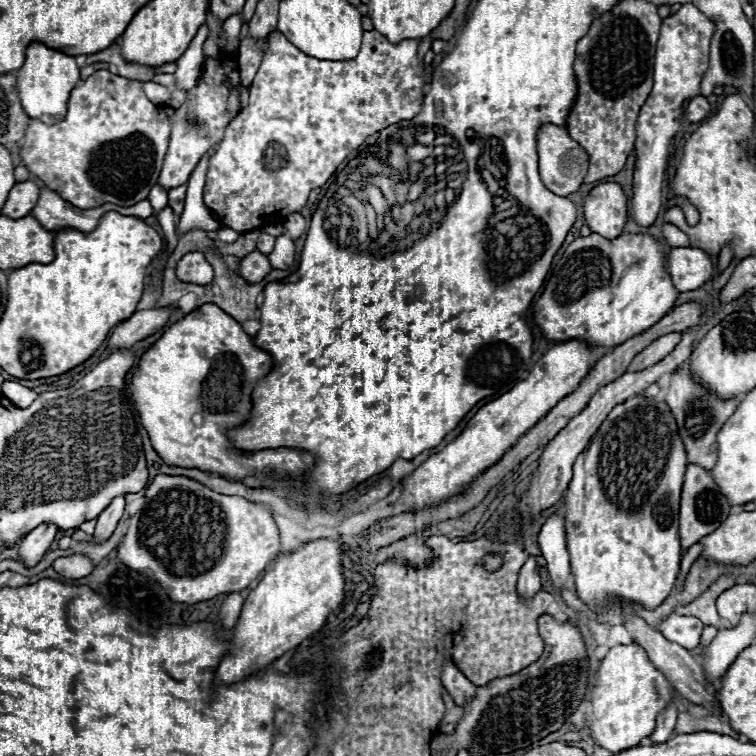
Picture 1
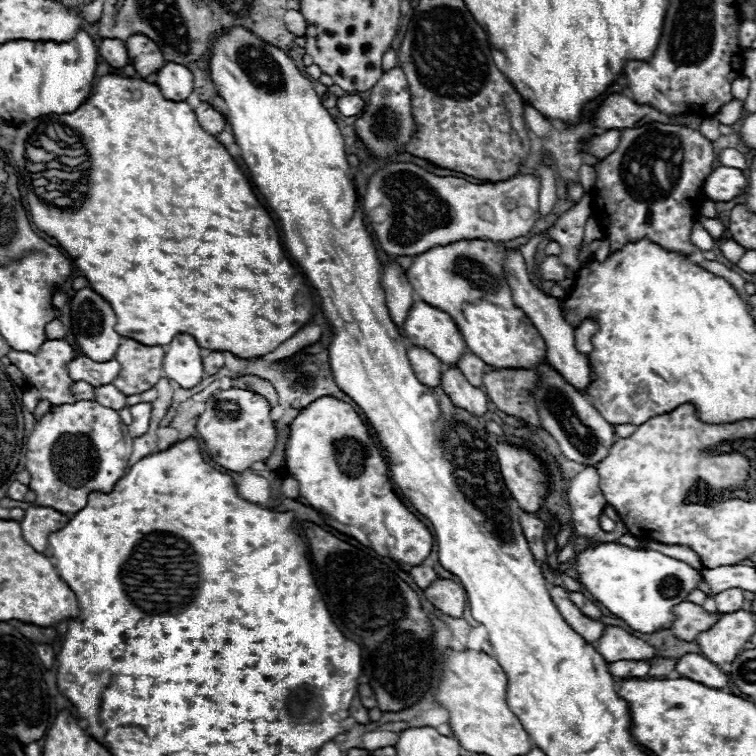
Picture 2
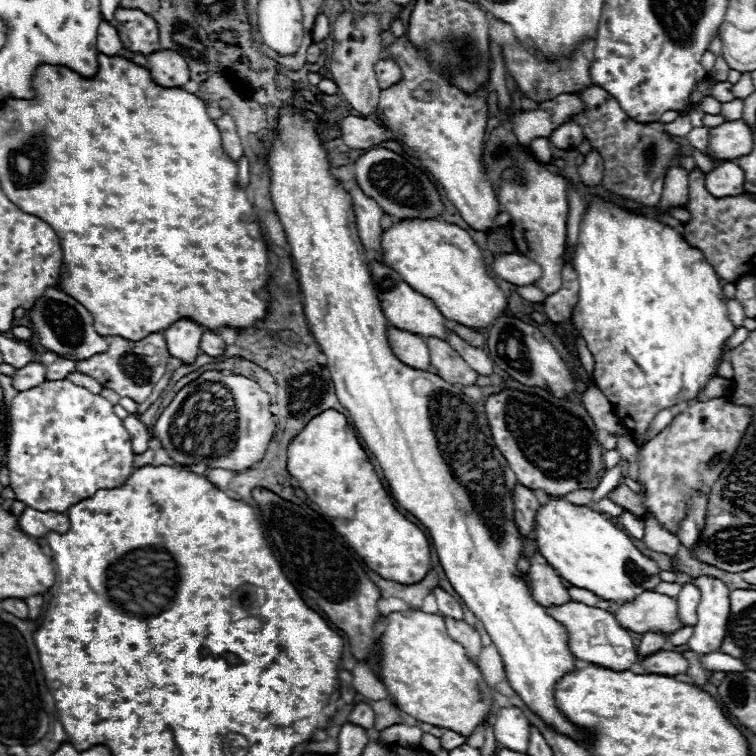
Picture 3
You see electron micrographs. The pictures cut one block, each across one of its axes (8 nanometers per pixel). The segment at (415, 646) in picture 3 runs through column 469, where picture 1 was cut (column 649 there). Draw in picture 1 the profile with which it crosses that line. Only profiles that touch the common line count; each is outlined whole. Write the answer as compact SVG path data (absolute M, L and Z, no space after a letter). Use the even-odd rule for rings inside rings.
M638 642L614 646L602 660L598 680L592 690L594 720L588 724L590 734L602 748L614 754L632 748L654 732L656 716L676 696L678 692L672 688L672 684L668 684L666 676L652 666L646 650Z

